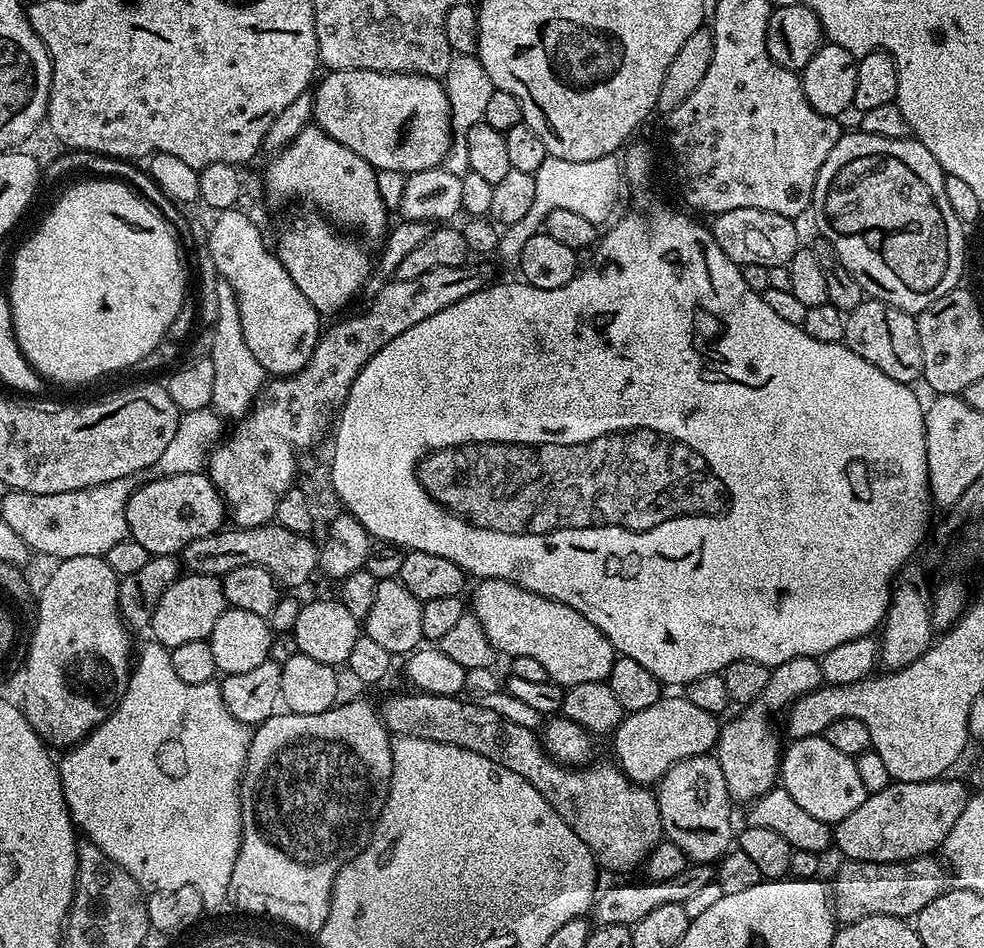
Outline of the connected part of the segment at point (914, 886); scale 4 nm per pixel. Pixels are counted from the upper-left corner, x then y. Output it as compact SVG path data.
M929 854L913 860L885 864L844 860L836 872L836 888L834 884L834 911L837 921L845 925L867 916L893 916L899 920L915 918L926 905L934 902L934 898L941 896L949 887L949 873L945 865L939 859L936 861L936 858Z

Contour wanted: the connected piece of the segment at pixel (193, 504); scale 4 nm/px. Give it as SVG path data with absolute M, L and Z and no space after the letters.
M203 471L159 476L141 483L125 507L128 536L137 540L153 556L176 556L194 538L221 531L226 524L224 497Z

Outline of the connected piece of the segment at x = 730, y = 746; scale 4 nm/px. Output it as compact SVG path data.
M795 656L790 662L782 662L772 669L766 690L752 704L745 704L733 720L724 720L720 725L720 736L716 739L714 755L722 774L726 774L728 795L733 801L751 802L777 787L780 771L782 743L776 737L768 719L772 712L787 709L795 700L824 684L819 659L815 656Z

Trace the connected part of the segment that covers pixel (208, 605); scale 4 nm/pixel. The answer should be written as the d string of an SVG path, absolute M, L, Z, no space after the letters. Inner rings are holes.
M184 574L173 582L170 590L158 598L155 610L152 611L150 625L151 639L169 650L183 646L186 642L207 640L214 630L214 622L225 610L224 585L219 576L201 576Z

